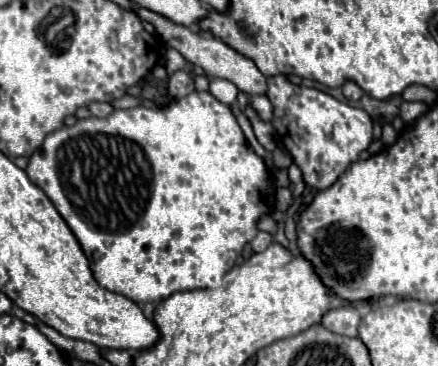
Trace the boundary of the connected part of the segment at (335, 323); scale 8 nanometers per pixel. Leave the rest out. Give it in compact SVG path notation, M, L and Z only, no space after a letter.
M345 306L345 308L335 308L335 310L329 310L325 316L323 316L323 326L335 334L341 334L341 336L351 336L355 338L359 332L357 332L357 326L361 322L361 312L355 308L355 306Z

